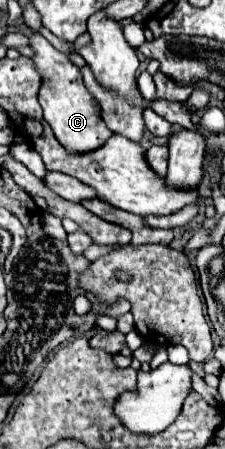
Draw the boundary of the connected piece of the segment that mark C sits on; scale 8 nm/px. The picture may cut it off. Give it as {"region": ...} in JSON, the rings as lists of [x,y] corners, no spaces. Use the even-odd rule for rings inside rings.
{"region":[[[24,22],[18,24],[18,28],[22,34],[26,34],[30,38],[30,46],[36,50],[34,64],[42,76],[38,100],[44,110],[44,120],[50,124],[56,140],[70,154],[94,152],[94,148],[100,148],[100,144],[104,144],[112,136],[112,132],[110,132],[110,128],[106,128],[106,122],[100,116],[100,108],[98,108],[96,100],[86,90],[80,68],[72,64],[68,54],[58,52],[46,38],[42,38],[40,34],[36,34],[28,26],[24,26]]]}

